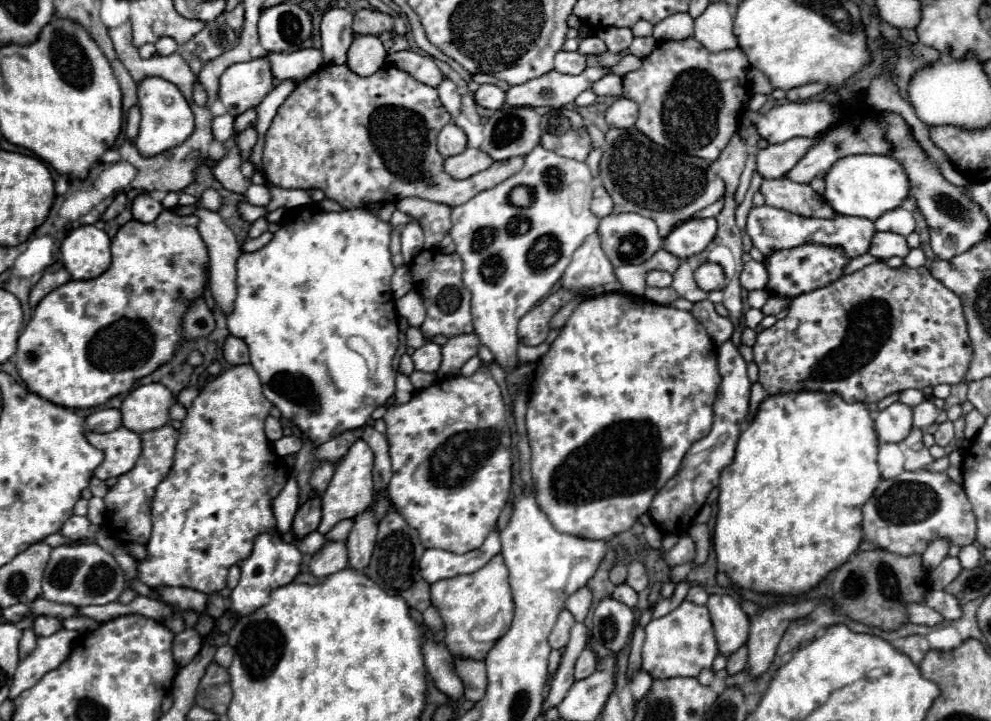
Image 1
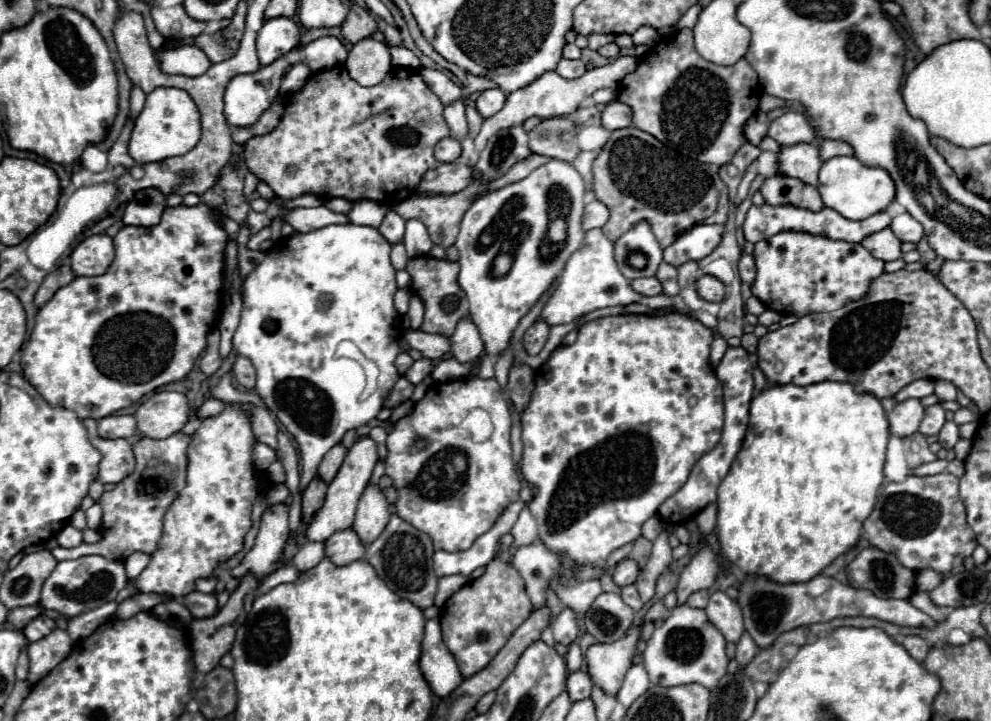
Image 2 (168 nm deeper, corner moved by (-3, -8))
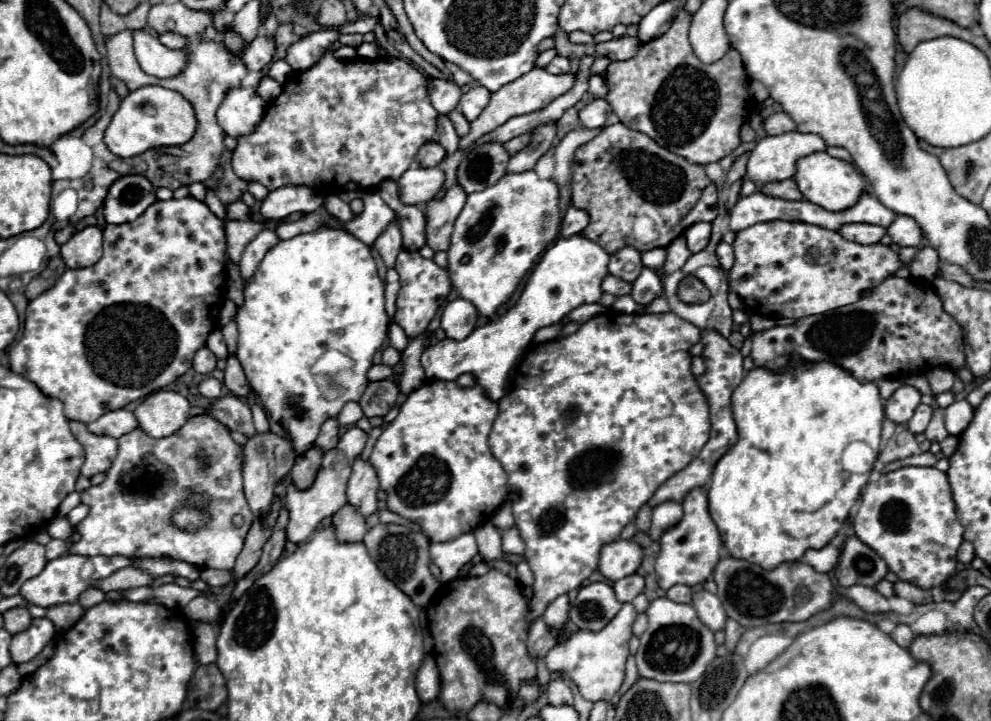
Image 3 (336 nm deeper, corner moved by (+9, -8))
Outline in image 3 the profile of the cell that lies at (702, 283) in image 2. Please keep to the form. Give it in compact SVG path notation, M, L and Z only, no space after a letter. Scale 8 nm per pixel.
M686 275L678 285L678 297L684 303L704 303L712 297L712 293L700 279L696 279L694 275Z

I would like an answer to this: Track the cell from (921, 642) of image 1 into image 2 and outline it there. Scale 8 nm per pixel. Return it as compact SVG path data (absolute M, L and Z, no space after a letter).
M908 635L908 637L904 637L904 643L902 643L902 645L906 647L906 651L908 651L916 661L924 661L924 657L926 657L928 651L930 651L930 643L928 643L926 639L918 637L918 635Z

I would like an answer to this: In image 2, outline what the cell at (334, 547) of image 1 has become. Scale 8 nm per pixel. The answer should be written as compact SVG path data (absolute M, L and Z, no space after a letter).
M352 527L336 531L328 541L326 541L326 555L336 563L336 565L348 565L356 559L362 559L366 553L366 545L360 541L356 531Z

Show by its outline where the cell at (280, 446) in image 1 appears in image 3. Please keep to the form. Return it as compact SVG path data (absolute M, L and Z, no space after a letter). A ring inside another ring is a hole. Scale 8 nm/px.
M198 415L190 417L176 433L162 437L162 439L152 439L148 437L142 429L134 429L118 439L118 455L116 461L112 463L112 469L108 469L106 479L100 485L94 485L82 493L82 503L90 507L88 517L76 527L76 531L82 535L78 543L72 543L68 553L76 555L104 555L104 557L114 557L114 555L124 555L124 557L172 557L186 561L198 569L232 569L238 553L242 551L244 539L248 529L252 527L252 513L248 509L248 501L242 491L242 465L244 465L244 451L242 445L238 445L230 431L220 425L216 419L208 415ZM204 451L208 453L210 465L204 469L198 463L198 453ZM190 491L200 491L206 497L210 497L210 523L204 529L198 531L180 531L170 523L172 511L186 501L186 495ZM234 515L242 515L244 523L240 527L234 525Z

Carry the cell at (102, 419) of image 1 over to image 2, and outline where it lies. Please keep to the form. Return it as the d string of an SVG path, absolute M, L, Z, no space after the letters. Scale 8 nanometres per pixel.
M108 415L98 421L98 435L104 439L118 439L118 437L132 437L136 435L136 419L134 415Z

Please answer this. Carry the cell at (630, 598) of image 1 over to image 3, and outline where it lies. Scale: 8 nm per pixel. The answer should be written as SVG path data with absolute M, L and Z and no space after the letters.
M634 573L634 575L628 575L628 577L612 583L612 589L614 589L616 599L618 599L620 603L630 603L636 595L642 593L642 589L644 589L644 579Z

